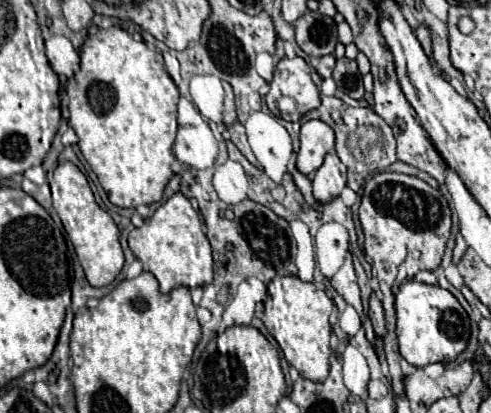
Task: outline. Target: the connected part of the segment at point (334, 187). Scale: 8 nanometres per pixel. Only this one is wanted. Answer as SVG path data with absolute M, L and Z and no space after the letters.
M332 151L326 155L322 167L318 167L318 171L314 173L314 179L312 179L314 197L326 203L338 197L344 185L346 185L346 167L338 159L336 151Z

